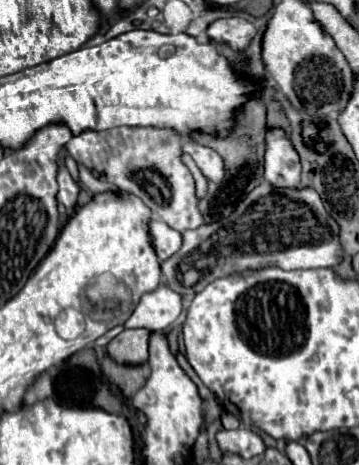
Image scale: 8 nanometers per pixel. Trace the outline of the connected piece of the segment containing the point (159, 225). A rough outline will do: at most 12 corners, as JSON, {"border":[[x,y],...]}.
{"border":[[151,222],[151,236],[161,262],[181,248],[181,232],[165,222]]}

